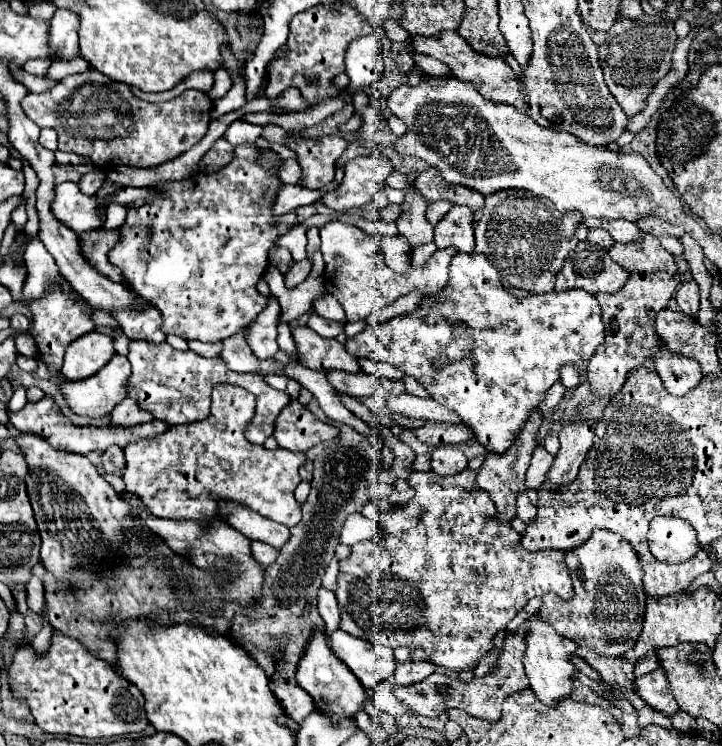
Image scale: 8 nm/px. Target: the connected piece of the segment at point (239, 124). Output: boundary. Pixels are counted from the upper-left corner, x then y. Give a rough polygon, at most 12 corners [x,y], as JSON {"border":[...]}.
{"border":[[237,120],[225,138],[233,146],[253,144],[263,126]]}

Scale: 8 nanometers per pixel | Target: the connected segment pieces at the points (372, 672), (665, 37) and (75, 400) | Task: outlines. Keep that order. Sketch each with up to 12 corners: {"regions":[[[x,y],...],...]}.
{"regions":[[[343,630],[329,640],[333,654],[365,688],[393,678],[389,646]],[[677,4],[621,16],[599,44],[605,84],[629,118],[671,70]],[[115,354],[93,378],[59,386],[79,416],[109,418],[131,364]]]}

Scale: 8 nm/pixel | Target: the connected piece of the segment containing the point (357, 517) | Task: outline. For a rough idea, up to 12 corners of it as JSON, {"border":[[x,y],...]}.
{"border":[[351,514],[341,542],[357,544],[377,540],[381,526],[363,514]]}

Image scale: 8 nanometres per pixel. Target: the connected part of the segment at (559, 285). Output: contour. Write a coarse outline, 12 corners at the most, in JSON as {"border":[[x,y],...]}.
{"border":[[579,242],[553,290],[593,296],[625,286],[607,250]]}

